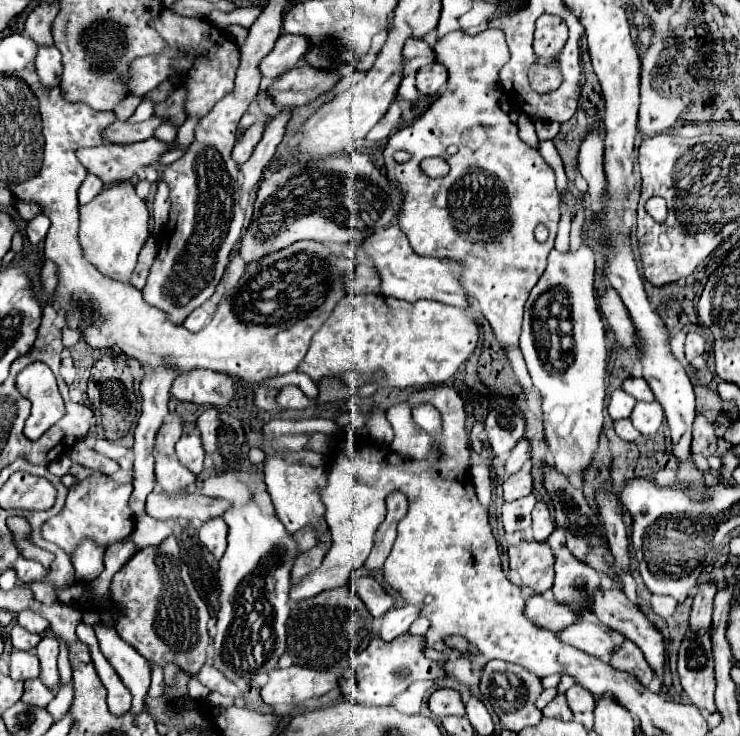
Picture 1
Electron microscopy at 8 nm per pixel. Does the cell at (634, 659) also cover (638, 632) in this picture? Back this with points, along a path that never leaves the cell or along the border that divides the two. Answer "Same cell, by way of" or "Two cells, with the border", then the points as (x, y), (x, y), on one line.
Two cells, with the border (626, 638), (634, 642), (642, 650), (655, 675)

